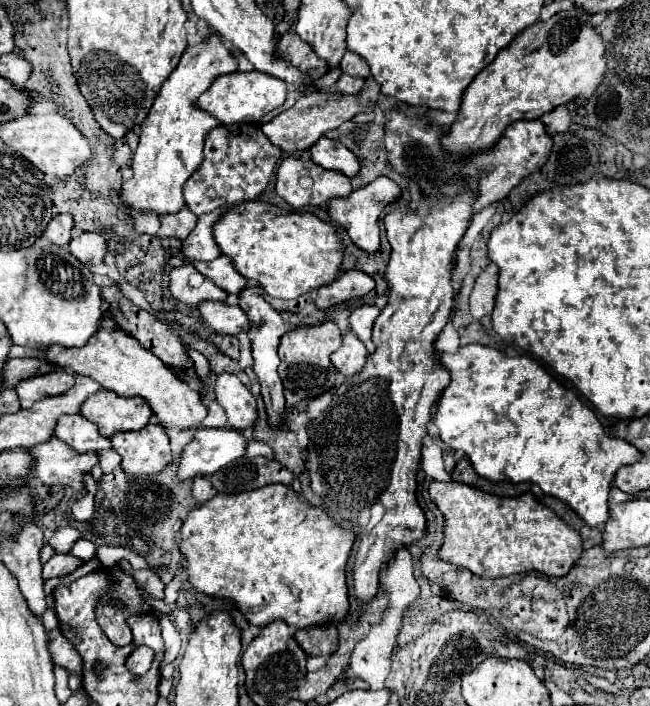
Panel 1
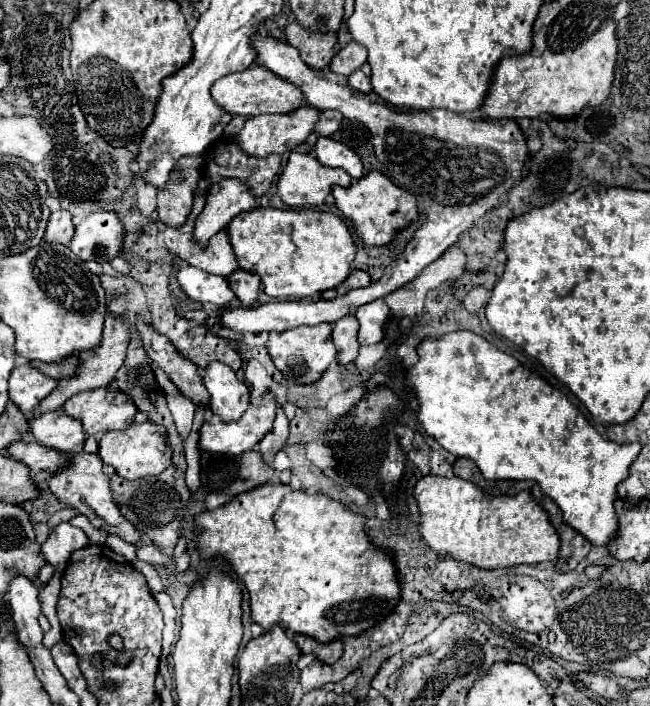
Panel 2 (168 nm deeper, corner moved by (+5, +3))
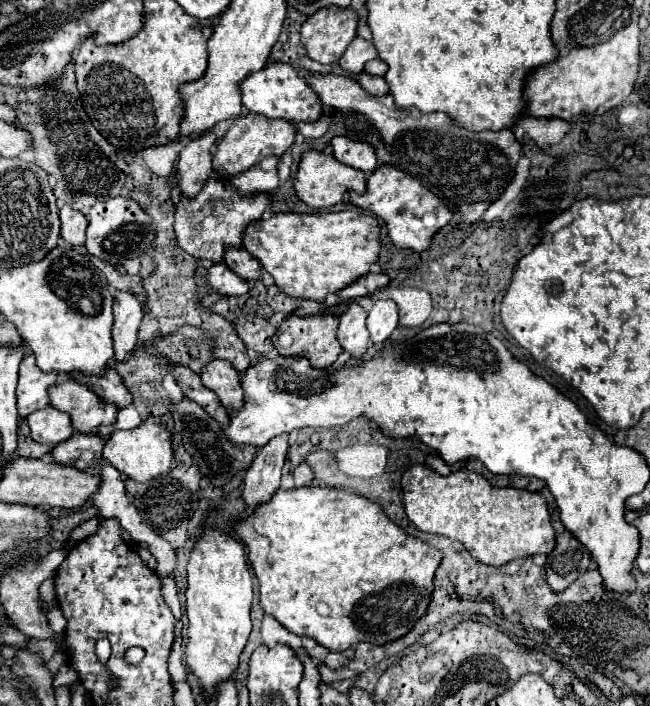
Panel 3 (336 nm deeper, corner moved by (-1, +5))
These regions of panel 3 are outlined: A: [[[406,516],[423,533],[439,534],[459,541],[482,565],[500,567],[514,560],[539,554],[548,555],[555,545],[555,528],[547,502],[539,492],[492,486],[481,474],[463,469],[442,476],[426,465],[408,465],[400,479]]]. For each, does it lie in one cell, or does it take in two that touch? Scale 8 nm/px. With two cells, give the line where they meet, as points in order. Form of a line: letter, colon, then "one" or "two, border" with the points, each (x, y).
A: one

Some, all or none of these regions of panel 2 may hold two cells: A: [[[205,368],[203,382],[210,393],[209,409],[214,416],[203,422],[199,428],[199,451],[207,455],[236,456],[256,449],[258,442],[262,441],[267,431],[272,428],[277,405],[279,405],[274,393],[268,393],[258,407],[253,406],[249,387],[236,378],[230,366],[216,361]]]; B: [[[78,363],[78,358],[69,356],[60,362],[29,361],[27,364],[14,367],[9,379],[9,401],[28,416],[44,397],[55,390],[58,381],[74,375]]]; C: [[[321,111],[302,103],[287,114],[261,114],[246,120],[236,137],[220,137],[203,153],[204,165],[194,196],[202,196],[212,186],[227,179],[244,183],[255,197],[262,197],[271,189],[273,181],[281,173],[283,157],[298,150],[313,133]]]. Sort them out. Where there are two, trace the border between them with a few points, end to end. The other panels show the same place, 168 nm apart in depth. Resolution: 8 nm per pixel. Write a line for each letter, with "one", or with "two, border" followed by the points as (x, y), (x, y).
A: two, border (251, 403), (240, 417), (233, 421), (224, 422), (216, 414), (214, 415)
B: two, border (28, 363), (43, 373), (57, 381)
C: two, border (235, 137), (234, 139), (239, 147), (252, 155), (265, 156), (275, 152), (284, 156)

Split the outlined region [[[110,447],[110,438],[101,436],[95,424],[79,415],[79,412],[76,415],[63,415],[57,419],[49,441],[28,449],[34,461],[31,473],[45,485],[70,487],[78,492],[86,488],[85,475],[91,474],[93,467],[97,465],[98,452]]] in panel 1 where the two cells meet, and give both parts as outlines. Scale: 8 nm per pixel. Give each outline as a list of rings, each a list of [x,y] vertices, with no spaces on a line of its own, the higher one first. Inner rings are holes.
[[[79,412],[59,417],[53,436],[66,442],[77,453],[99,452],[112,447],[110,438],[101,436],[95,424],[79,415]]]
[[[54,436],[28,451],[34,461],[31,473],[34,473],[41,483],[70,487],[76,492],[86,488],[85,475],[91,474],[99,461],[98,452],[77,453],[66,442]]]

